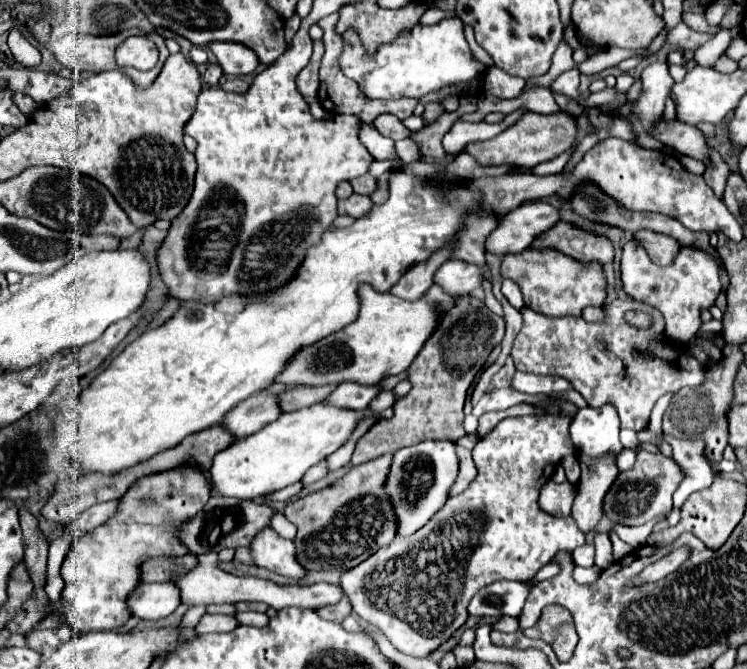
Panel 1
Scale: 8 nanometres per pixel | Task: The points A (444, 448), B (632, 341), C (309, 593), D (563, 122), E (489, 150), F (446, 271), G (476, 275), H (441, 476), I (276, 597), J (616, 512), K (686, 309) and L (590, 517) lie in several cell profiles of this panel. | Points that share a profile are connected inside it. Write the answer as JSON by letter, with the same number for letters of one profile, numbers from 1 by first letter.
{"A":1,"B":2,"C":3,"D":4,"E":4,"F":5,"G":5,"H":1,"I":3,"J":6,"K":7,"L":8}

